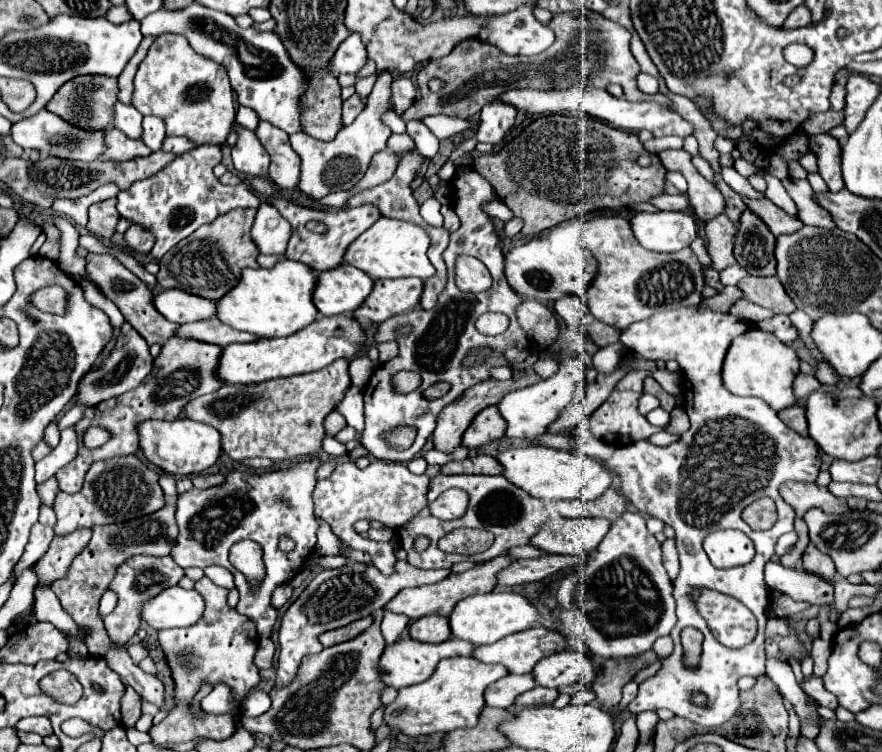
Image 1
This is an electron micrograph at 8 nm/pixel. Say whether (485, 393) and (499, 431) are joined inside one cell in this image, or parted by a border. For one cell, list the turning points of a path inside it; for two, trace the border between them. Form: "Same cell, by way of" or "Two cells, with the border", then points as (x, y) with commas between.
Two cells, with the border (461, 445), (463, 435), (473, 422), (473, 419), (483, 409), (493, 405), (497, 406)

